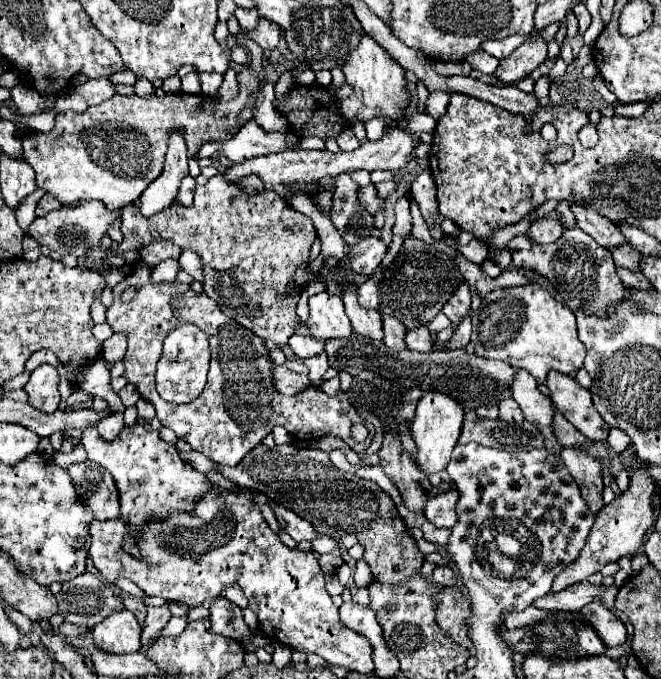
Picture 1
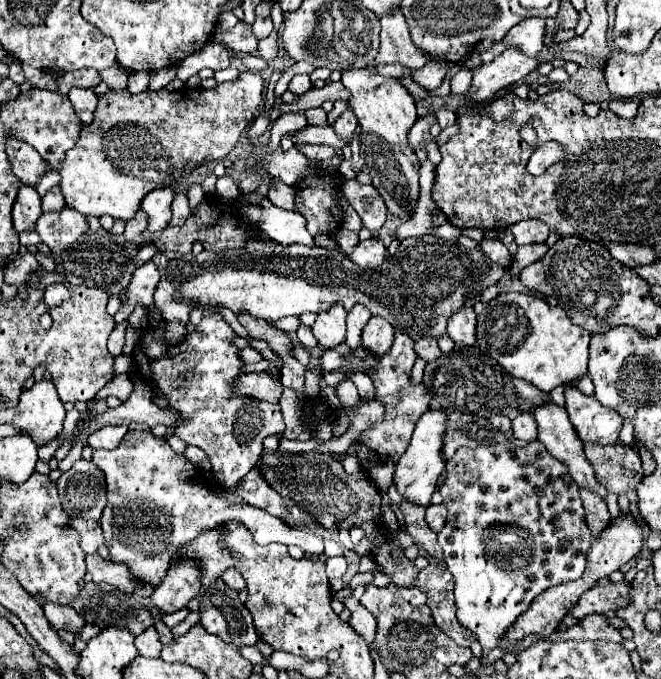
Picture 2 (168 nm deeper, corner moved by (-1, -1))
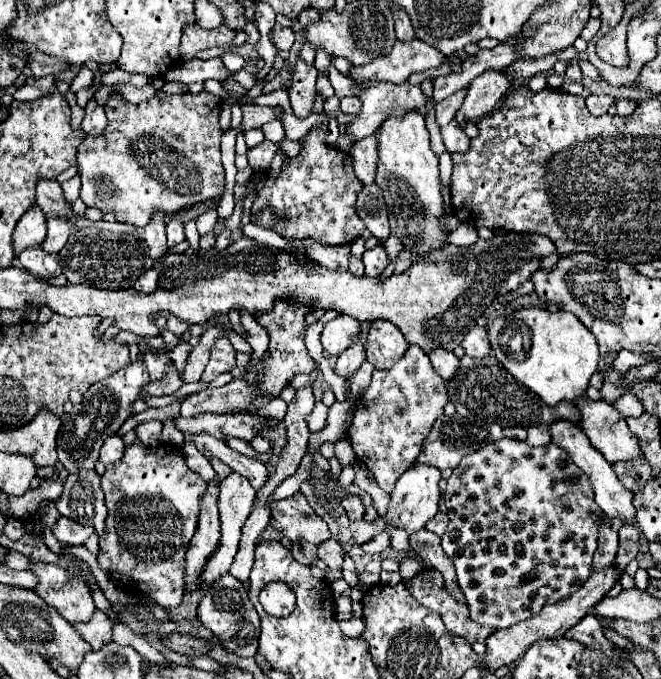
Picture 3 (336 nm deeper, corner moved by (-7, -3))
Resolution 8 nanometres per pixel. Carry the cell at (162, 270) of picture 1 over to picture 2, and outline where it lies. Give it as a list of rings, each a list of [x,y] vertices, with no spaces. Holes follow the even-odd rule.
[[[153,261],[137,267],[137,271],[135,271],[135,275],[133,275],[129,287],[127,287],[125,301],[115,315],[115,323],[121,325],[123,321],[127,321],[137,305],[145,305],[149,313],[153,314],[151,315],[153,321],[164,322],[159,317],[159,312],[153,307],[153,293],[155,293],[157,283],[159,283],[159,271],[157,271]]]

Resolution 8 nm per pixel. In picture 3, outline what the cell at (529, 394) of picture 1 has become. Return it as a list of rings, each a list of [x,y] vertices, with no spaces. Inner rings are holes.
[[[555,421],[553,425],[549,425],[551,431],[551,439],[557,447],[561,447],[563,451],[569,453],[571,461],[589,477],[589,483],[593,487],[595,493],[595,503],[599,505],[599,509],[609,517],[619,517],[623,523],[633,523],[635,521],[635,507],[633,507],[633,493],[629,493],[629,489],[625,489],[619,481],[617,475],[611,469],[611,463],[605,461],[605,457],[589,443],[589,439],[585,437],[583,429],[577,427],[571,421]]]

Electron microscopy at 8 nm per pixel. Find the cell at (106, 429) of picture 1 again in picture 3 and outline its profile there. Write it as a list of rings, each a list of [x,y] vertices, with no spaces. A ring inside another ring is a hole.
[[[113,435],[113,437],[107,437],[103,447],[101,447],[101,461],[105,465],[113,463],[113,461],[119,461],[123,457],[123,451],[125,451],[125,443],[123,443],[123,437],[121,435]]]

